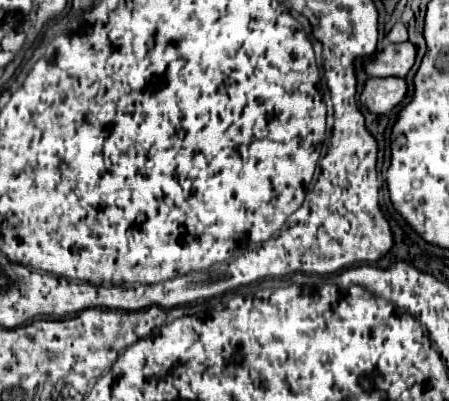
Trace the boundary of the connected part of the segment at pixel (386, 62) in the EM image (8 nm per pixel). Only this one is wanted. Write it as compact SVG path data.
M402 42L402 44L388 44L380 54L368 58L364 68L368 76L406 78L414 62L416 62L416 46L412 42Z

